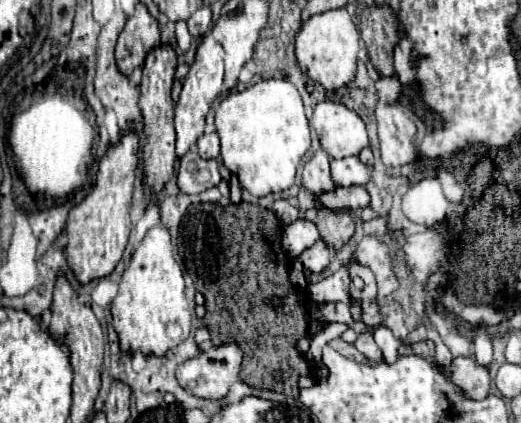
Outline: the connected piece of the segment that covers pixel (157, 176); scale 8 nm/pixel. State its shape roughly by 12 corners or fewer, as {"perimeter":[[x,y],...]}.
{"perimeter":[[146,55],[140,83],[144,183],[160,191],[174,171],[178,55]]}

